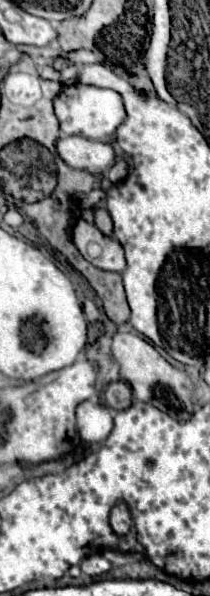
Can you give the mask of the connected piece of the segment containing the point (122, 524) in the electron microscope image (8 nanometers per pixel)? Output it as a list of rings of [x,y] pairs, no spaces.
[[[118,502],[112,512],[110,512],[110,526],[116,534],[124,536],[130,532],[130,526],[132,526],[132,518],[130,518],[130,510],[124,502]]]

